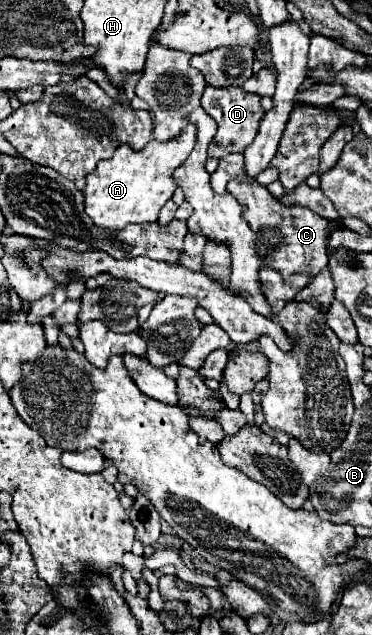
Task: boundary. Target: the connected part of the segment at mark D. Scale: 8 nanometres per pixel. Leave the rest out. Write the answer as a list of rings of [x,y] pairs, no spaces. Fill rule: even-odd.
[[[207,87],[207,113],[217,121],[217,133],[208,146],[208,156],[221,159],[231,153],[243,153],[243,149],[255,139],[265,109],[261,107],[261,97],[245,93],[241,87]]]

